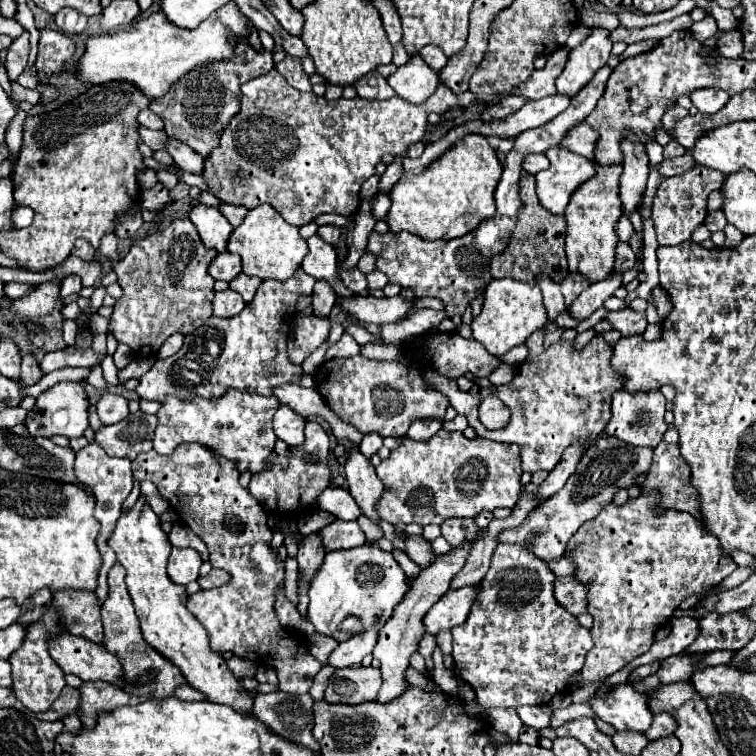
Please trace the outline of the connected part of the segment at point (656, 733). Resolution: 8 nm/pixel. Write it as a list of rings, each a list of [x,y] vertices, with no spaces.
[[[666,711],[660,713],[660,715],[654,715],[654,721],[652,721],[652,727],[646,731],[646,737],[650,741],[654,739],[660,739],[660,737],[666,737],[666,735],[672,735],[676,731],[676,721],[672,721],[672,715],[668,715]]]

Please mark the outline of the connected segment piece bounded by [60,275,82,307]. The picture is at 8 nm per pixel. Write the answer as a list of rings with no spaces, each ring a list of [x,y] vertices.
[[[68,275],[62,279],[62,291],[60,291],[60,301],[62,301],[62,307],[65,306],[64,299],[72,293],[78,293],[82,289],[82,283],[80,283],[80,277],[78,275]]]

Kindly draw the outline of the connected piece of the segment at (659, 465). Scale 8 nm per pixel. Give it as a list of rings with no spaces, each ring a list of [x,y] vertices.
[[[660,443],[654,449],[652,467],[642,489],[658,489],[662,493],[664,507],[688,511],[690,515],[700,519],[698,495],[696,489],[690,485],[690,467],[688,463],[684,463],[678,445]]]

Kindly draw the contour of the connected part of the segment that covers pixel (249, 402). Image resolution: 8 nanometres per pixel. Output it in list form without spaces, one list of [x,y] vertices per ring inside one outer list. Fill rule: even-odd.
[[[228,391],[228,395],[208,401],[208,399],[192,399],[180,401],[176,397],[166,399],[158,415],[158,427],[154,437],[154,449],[160,455],[168,455],[180,443],[198,441],[226,459],[236,461],[240,471],[250,469],[258,473],[264,469],[266,457],[272,453],[276,435],[272,433],[272,415],[278,409],[276,397],[262,397],[244,391]]]

